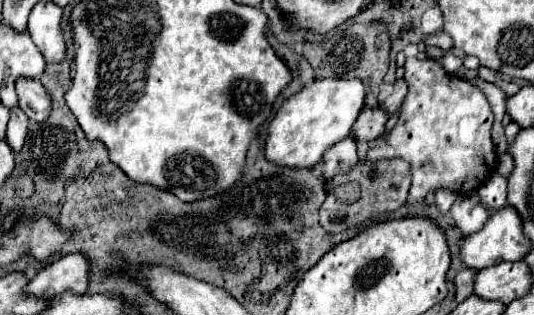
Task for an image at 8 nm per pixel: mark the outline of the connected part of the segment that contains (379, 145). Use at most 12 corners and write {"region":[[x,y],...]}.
{"region":[[432,59],[366,159],[410,165],[410,203],[494,171],[486,95]]}

